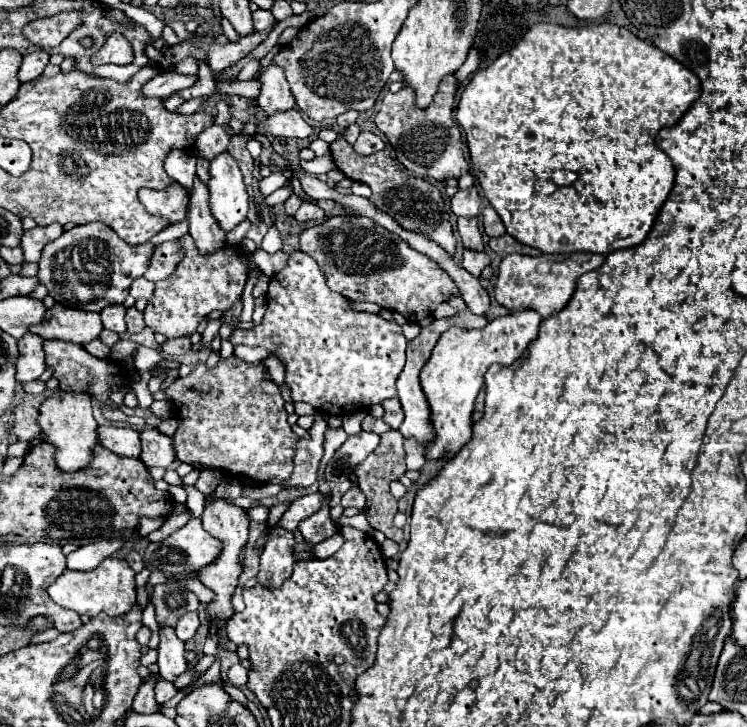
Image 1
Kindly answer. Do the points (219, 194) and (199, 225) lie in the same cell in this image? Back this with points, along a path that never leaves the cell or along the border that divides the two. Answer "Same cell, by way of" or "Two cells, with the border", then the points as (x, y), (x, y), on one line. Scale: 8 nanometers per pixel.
Two cells, with the border (207, 185), (209, 190), (210, 212), (212, 212), (212, 216), (214, 216), (214, 218), (218, 221), (218, 226), (226, 233)

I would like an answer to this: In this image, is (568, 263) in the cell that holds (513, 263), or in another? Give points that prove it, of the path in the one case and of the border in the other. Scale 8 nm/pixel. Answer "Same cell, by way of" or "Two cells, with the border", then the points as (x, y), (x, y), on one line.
Same cell, by way of (541, 260)

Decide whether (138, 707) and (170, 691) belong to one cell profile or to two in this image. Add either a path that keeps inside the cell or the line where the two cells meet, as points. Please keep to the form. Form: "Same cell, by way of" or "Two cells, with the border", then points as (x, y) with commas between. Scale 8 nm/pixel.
Two cells, with the border (157, 680), (156, 685), (154, 686), (154, 696), (156, 702), (161, 706)

